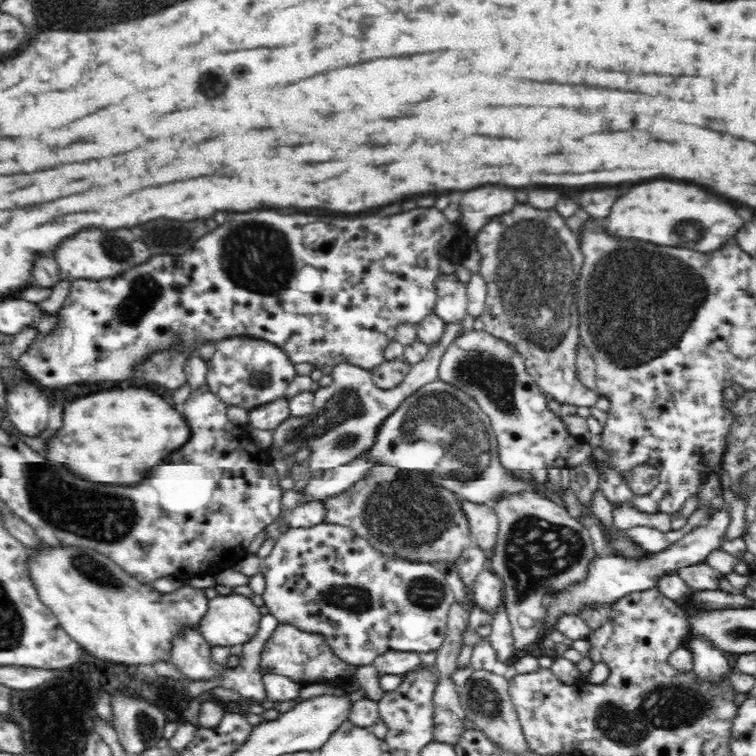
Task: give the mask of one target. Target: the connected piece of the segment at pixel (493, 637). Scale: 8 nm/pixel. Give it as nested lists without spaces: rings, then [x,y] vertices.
[[[500,604],[495,617],[491,623],[492,631],[488,641],[497,653],[497,660],[508,664],[514,653],[513,628],[503,604]]]

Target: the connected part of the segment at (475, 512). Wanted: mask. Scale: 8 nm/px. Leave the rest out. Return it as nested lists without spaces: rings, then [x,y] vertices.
[[[458,498],[458,503],[462,513],[468,519],[473,545],[480,547],[483,551],[492,551],[496,532],[498,532],[498,517],[493,505],[476,504],[461,498]]]

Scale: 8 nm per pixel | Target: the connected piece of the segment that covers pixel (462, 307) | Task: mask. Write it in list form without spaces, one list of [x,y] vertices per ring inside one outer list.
[[[445,274],[437,280],[435,314],[446,327],[461,324],[468,314],[467,286],[455,274]]]

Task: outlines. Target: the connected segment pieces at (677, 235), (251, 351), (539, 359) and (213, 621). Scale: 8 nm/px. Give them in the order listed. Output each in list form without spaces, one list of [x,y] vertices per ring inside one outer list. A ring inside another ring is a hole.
[[[652,180],[646,184],[636,184],[624,196],[620,196],[612,206],[608,222],[603,222],[603,226],[606,234],[616,239],[694,248],[698,252],[709,253],[724,242],[733,240],[734,232],[742,226],[742,222],[730,204],[698,186]],[[722,222],[724,226],[720,226]]]
[[[236,336],[216,343],[214,355],[206,361],[206,386],[227,405],[250,410],[260,404],[268,404],[285,397],[288,385],[298,375],[288,356],[274,344]]]
[[[516,204],[514,208],[511,208],[510,212],[502,213],[500,216],[494,217],[485,227],[482,227],[482,230],[475,236],[475,243],[481,256],[479,272],[481,272],[481,275],[484,277],[487,286],[482,316],[485,324],[484,331],[488,335],[493,336],[494,339],[510,344],[522,356],[526,370],[538,384],[543,395],[546,395],[548,399],[554,399],[561,405],[592,407],[599,401],[600,396],[598,396],[595,391],[582,385],[582,382],[578,379],[577,367],[575,364],[577,347],[579,346],[580,340],[579,325],[585,325],[584,320],[579,322],[580,312],[577,309],[577,282],[582,273],[581,269],[584,260],[584,256],[580,252],[580,242],[577,240],[578,237],[579,235],[568,227],[566,219],[562,217],[559,212],[556,212],[556,210],[538,210],[538,208],[532,208],[530,204]]]
[[[220,595],[208,600],[207,605],[196,629],[211,647],[243,645],[256,634],[262,613],[246,596]]]

